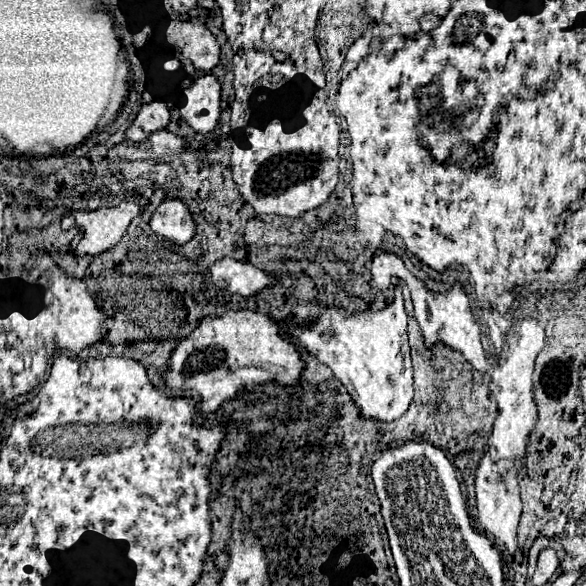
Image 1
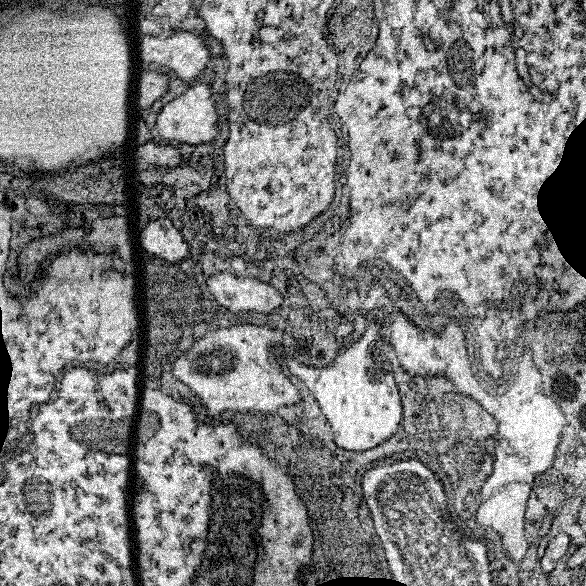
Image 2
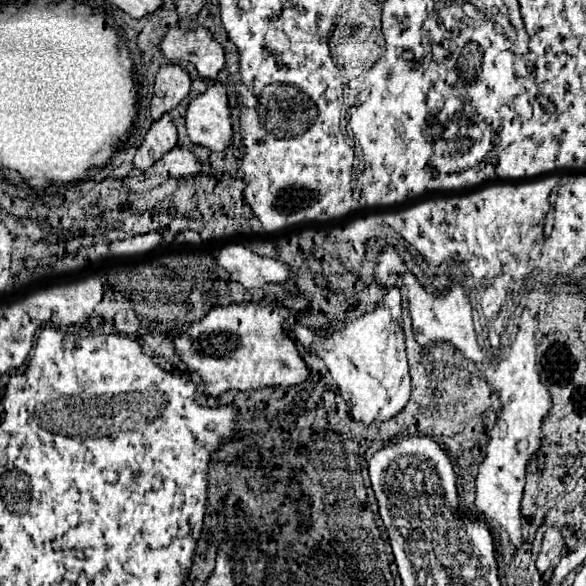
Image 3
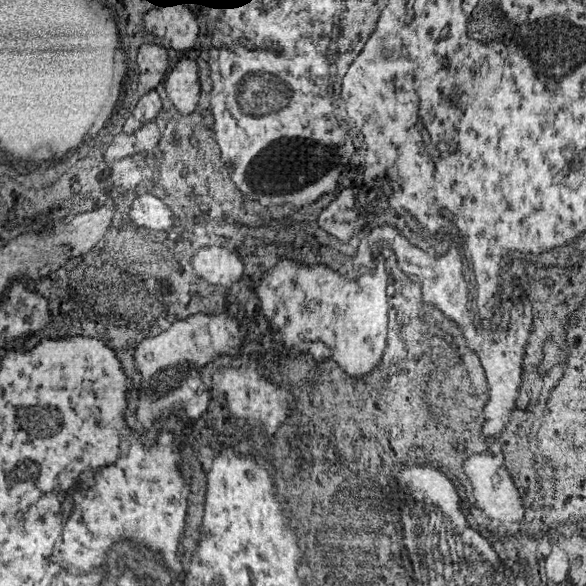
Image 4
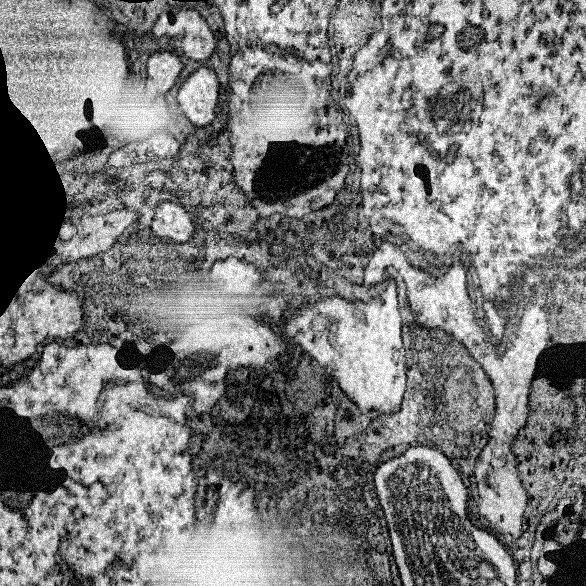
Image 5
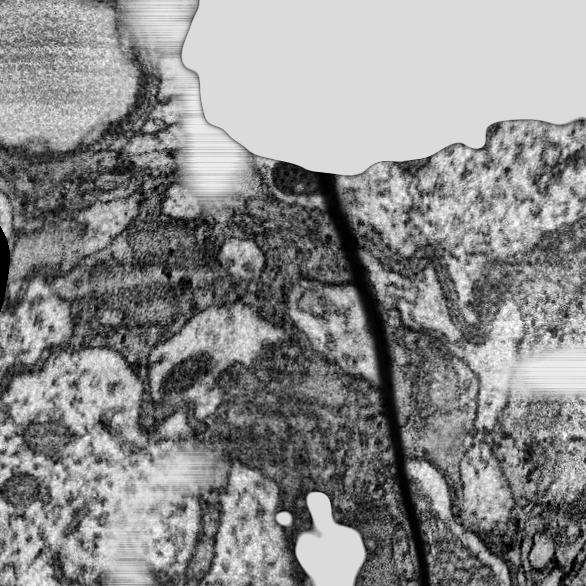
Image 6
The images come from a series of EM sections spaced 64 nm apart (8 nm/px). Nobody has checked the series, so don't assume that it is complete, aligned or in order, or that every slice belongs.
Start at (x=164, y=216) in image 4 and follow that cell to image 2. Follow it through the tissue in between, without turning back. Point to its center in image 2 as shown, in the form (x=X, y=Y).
(x=162, y=238)

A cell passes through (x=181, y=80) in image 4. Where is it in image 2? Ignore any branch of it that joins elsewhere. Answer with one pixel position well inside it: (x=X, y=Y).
(x=189, y=121)

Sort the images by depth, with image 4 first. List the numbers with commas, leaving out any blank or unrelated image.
4, 6, 5, 1, 3, 2

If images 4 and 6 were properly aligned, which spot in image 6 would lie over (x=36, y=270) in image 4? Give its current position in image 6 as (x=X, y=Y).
(x=51, y=266)

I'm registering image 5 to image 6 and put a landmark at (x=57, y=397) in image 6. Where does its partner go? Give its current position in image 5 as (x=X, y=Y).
(x=51, y=386)

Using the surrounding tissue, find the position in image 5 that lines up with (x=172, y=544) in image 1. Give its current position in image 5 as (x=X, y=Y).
(x=167, y=531)

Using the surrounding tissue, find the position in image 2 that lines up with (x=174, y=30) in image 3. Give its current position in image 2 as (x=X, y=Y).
(x=146, y=31)

